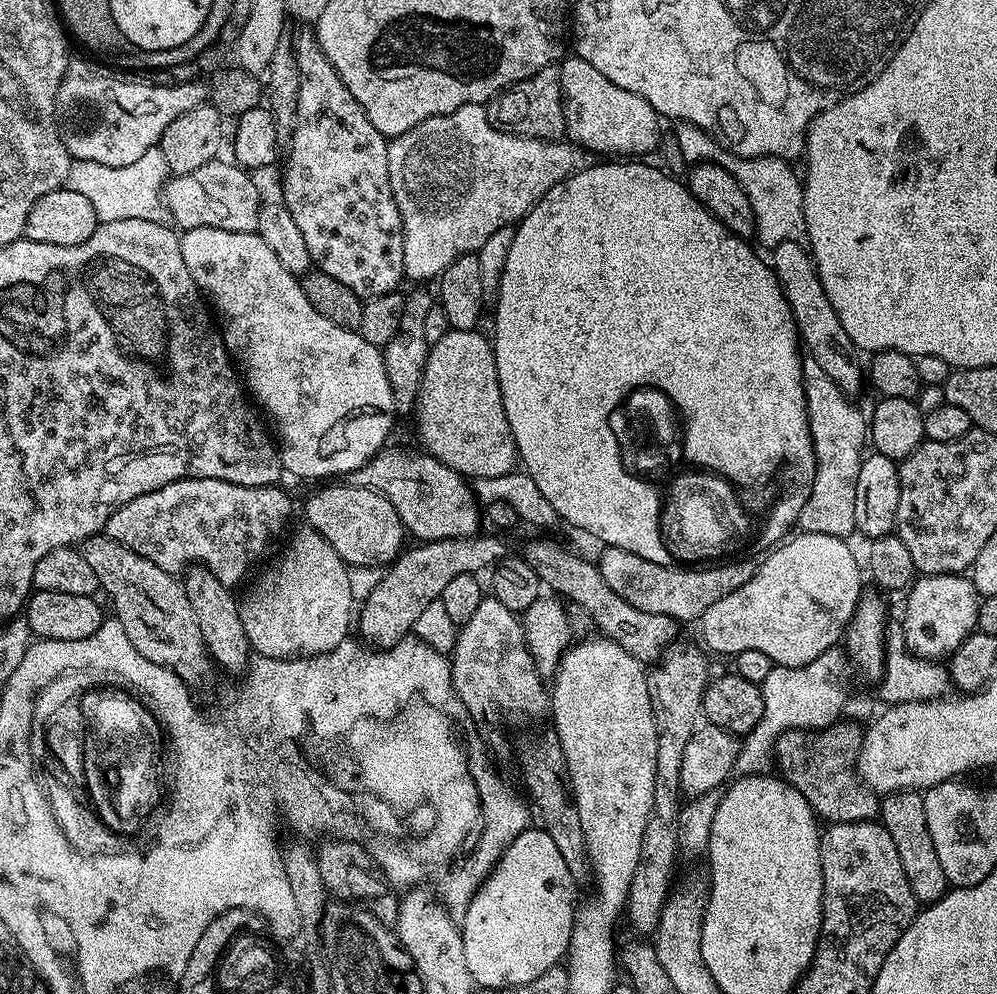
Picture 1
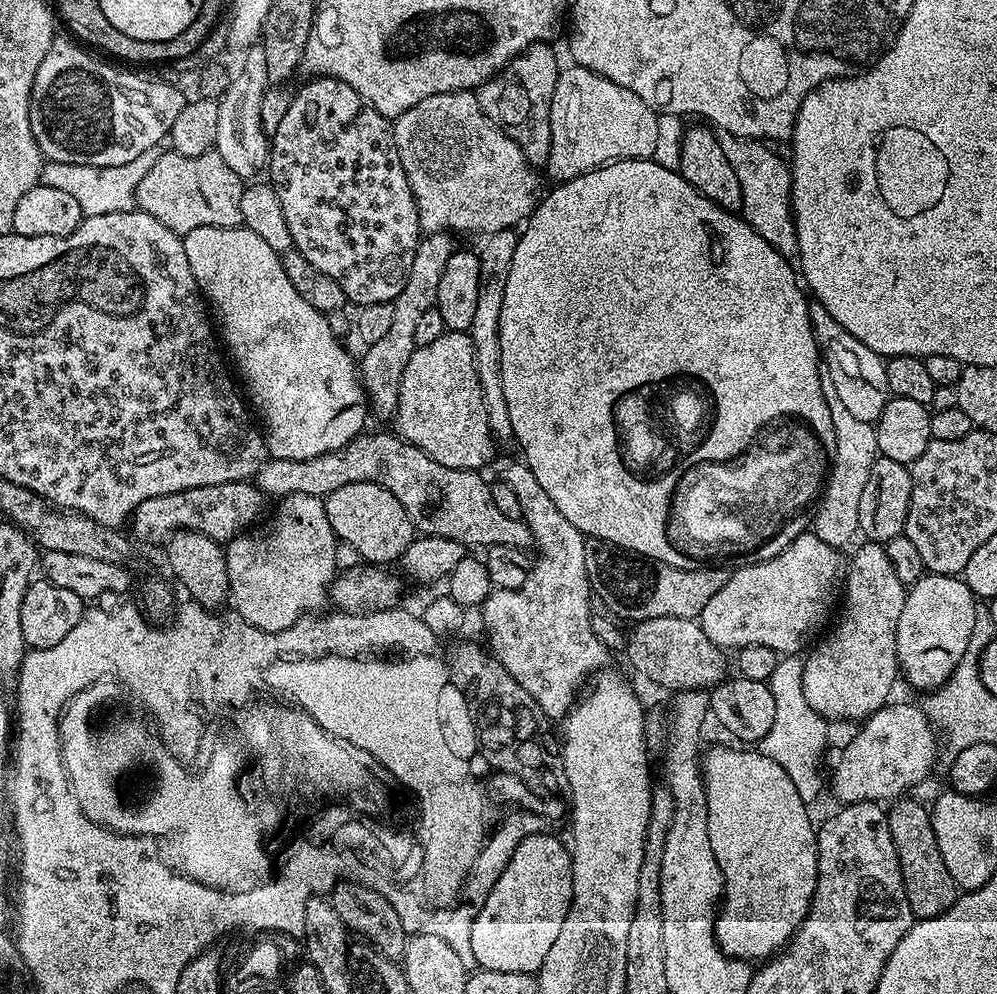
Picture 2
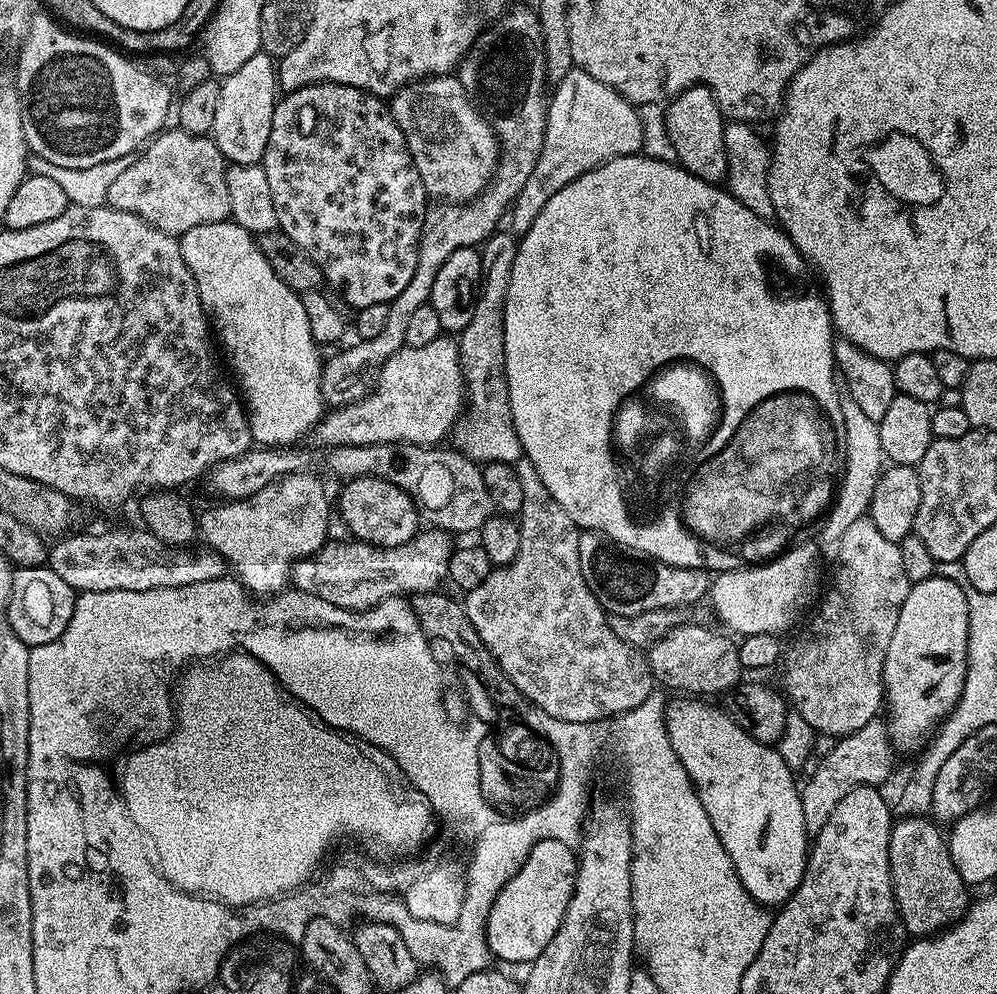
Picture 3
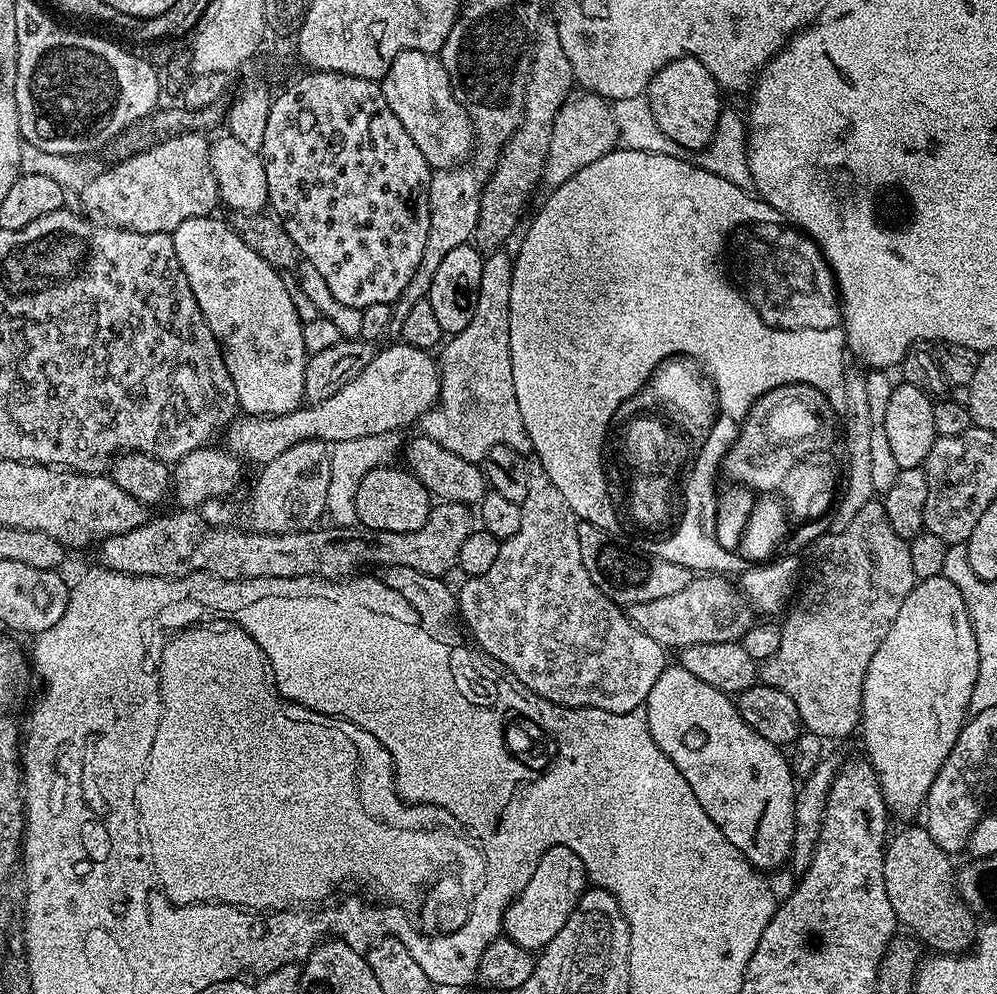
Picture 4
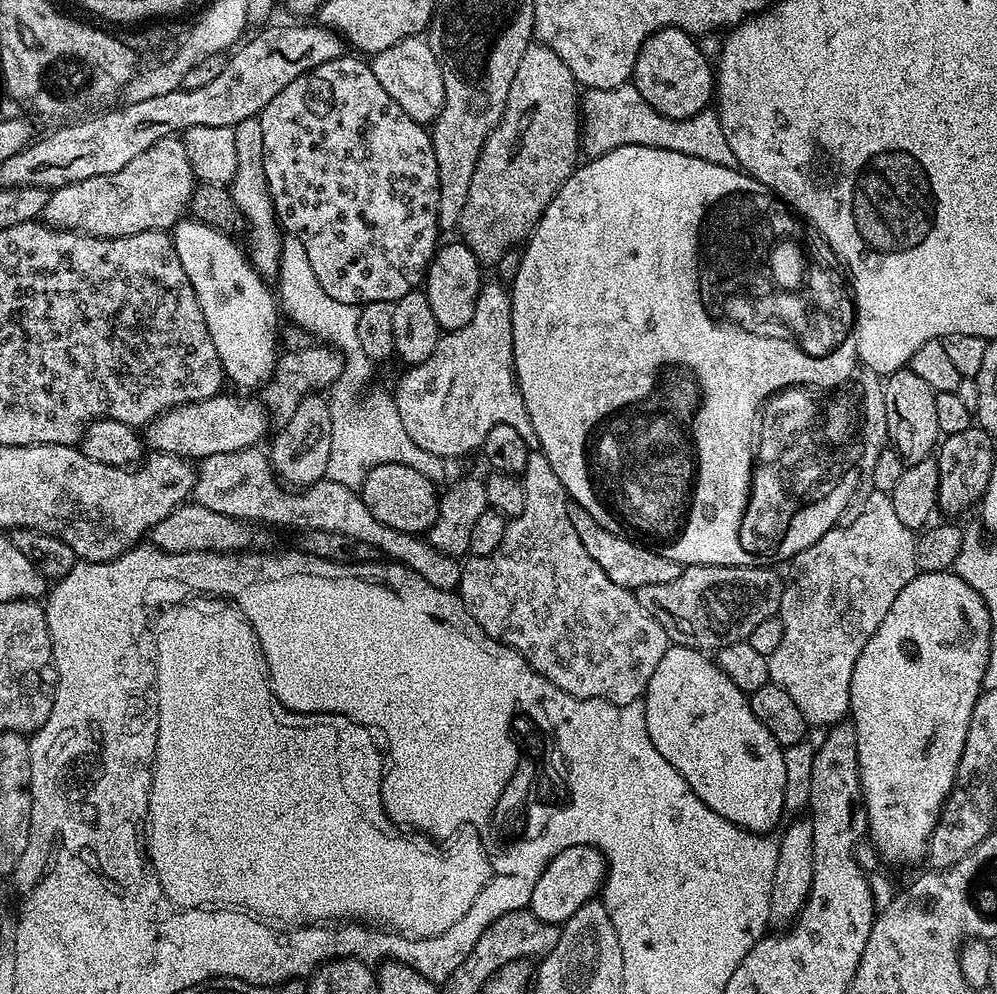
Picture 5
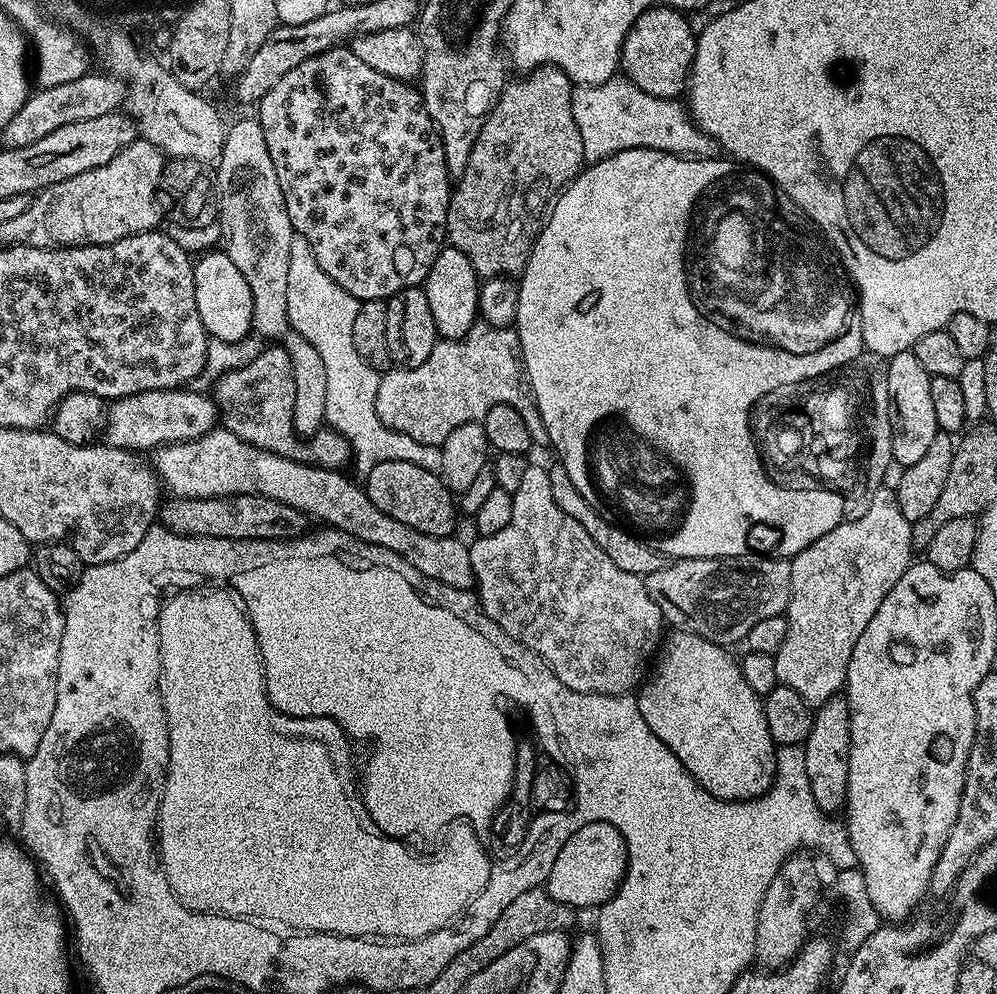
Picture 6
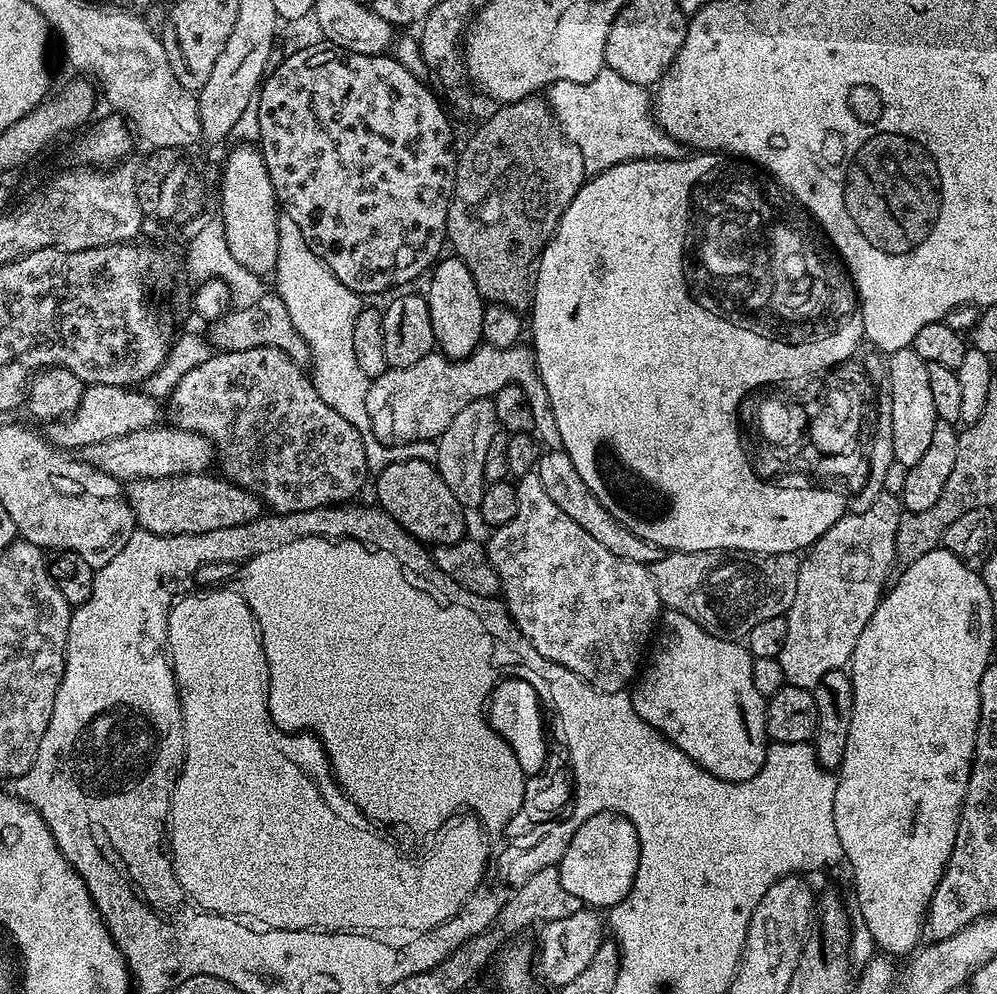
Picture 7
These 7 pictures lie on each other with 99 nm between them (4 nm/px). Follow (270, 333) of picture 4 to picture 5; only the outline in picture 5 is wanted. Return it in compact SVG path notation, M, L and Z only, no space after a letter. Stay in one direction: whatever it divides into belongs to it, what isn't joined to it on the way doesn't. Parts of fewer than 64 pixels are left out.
M181 218L170 235L178 262L194 286L225 377L240 388L259 389L272 378L278 359L278 300L273 289L268 289L269 283L255 272L245 249L239 248L229 233L214 230L202 220Z

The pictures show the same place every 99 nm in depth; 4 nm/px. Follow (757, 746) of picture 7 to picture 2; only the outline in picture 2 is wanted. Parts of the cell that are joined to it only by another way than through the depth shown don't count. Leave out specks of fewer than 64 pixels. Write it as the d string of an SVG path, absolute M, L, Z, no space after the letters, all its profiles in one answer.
M736 746L740 748L712 748L708 753L703 753L702 756L702 775L704 777L704 793L706 794L706 802L708 803L708 829L710 830L710 846L714 849L714 858L718 858L718 866L722 870L722 878L724 879L724 894L722 897L722 903L718 908L718 915L716 918L716 941L718 946L724 952L725 956L731 956L734 960L742 960L745 962L763 962L776 955L777 952L783 950L788 941L791 940L792 935L798 931L800 924L806 918L806 914L810 910L812 905L812 895L816 892L816 871L818 870L818 862L816 861L816 834L817 829L812 828L812 820L808 817L809 805L805 803L802 798L799 797L798 790L794 788L794 783L791 782L789 774L780 766L777 762L774 762L772 758L764 756L760 750L749 750L744 746Z

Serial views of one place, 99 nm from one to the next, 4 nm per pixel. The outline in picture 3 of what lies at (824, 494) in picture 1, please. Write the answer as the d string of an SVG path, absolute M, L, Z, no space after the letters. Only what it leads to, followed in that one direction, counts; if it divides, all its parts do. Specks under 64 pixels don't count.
M846 403L845 420L848 422L848 438L844 442L846 450L844 472L840 476L836 499L832 501L832 508L828 511L824 523L820 525L818 533L819 539L824 539L828 546L836 545L851 524L865 519L870 502L874 498L874 486L878 486L878 478L886 464L879 429L873 423L859 422L860 419L860 409Z

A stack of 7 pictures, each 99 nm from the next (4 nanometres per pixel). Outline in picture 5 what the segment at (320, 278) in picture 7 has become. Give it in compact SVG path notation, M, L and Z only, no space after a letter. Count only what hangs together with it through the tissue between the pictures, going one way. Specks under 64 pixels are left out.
M285 235L281 239L280 245L280 268L276 277L278 291L278 304L289 316L287 318L293 325L299 326L311 337L322 341L325 345L335 348L344 356L344 366L339 378L334 380L328 390L328 405L330 406L331 416L331 436L330 436L330 457L327 463L327 474L325 479L338 482L339 485L346 486L352 491L359 491L364 484L365 478L370 474L370 470L376 466L382 465L406 465L424 474L432 483L440 484L446 476L447 461L438 455L430 454L429 451L423 450L416 446L410 439L410 434L403 429L402 420L393 405L388 406L366 406L365 402L360 400L360 396L372 376L373 361L367 358L362 346L358 342L358 314L360 308L354 304L336 301L330 298L326 290L319 285L318 278L311 269L310 260L306 255L306 250L302 247L302 242L298 238Z

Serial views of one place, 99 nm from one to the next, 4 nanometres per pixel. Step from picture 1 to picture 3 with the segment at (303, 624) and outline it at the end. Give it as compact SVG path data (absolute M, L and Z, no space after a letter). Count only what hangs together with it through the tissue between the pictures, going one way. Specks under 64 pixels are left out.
M295 472L281 476L258 494L250 494L245 500L220 502L217 508L208 508L198 516L198 532L203 543L217 552L225 560L227 567L236 571L235 579L244 587L245 592L256 598L271 598L287 589L292 575L292 565L298 560L313 556L328 540L327 526L328 492L316 476Z

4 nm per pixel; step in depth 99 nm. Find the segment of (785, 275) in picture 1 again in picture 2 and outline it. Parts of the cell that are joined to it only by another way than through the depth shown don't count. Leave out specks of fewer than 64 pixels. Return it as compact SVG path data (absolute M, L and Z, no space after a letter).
M818 302L809 303L808 313L814 330L814 338L822 353L822 367L828 372L837 390L837 401L844 408L851 409L858 422L875 425L890 399L886 386L886 363L870 346L862 346L850 330L842 330L834 318Z

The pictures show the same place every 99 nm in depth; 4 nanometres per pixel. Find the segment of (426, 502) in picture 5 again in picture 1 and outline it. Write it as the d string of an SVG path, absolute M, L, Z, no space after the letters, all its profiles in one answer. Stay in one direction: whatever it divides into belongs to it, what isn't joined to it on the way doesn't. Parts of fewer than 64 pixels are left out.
M332 482L317 488L320 489L304 504L307 527L322 534L345 564L380 570L391 565L401 554L406 529L402 518L398 518L398 510L394 510L381 492L373 488L351 488L347 482Z

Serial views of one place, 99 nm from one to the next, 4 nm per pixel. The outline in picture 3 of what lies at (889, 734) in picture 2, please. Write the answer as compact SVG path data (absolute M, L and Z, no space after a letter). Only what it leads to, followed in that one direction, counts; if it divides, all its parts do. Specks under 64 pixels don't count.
M877 718L866 722L862 730L854 730L854 734L839 737L834 750L830 750L830 754L819 757L820 765L813 770L812 777L805 784L803 781L800 788L802 819L806 822L808 833L815 834L822 830L822 826L826 826L826 818L830 818L834 806L838 806L838 802L846 798L850 790L863 784L884 786L888 775L892 772L892 755L894 749L892 741L888 739L883 719Z

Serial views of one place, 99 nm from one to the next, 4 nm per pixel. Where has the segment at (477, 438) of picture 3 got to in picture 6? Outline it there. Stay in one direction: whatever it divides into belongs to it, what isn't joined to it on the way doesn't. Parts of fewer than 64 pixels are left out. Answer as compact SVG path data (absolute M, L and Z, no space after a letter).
M477 322L472 325L472 329L464 335L462 340L437 339L430 358L426 358L422 366L413 368L396 366L383 373L378 386L376 410L378 418L388 428L409 435L418 443L441 446L456 427L483 421L485 414L495 404L514 406L514 410L522 414L526 422L526 430L530 430L533 445L548 444L542 414L538 414L538 406L532 396L532 387L528 384L528 377L524 374L524 366L520 359L520 339L515 327L495 328L488 323Z

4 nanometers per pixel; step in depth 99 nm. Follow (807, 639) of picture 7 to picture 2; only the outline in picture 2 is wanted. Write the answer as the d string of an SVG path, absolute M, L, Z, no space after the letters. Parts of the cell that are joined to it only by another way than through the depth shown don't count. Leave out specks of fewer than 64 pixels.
M875 542L861 543L861 548L847 561L846 575L842 580L842 600L844 596L844 613L840 621L828 632L828 637L813 650L809 656L803 657L804 673L802 674L802 690L805 691L806 702L818 715L830 720L854 720L863 722L889 703L892 687L898 680L896 662L896 631L898 618L902 614L902 606L906 595L906 585L894 574L890 566L890 558L886 558L886 550Z

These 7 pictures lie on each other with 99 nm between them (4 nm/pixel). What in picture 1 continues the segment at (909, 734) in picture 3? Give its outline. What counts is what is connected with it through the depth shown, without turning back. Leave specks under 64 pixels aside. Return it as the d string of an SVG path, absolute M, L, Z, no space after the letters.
M953 574L950 576L926 576L921 575L907 589L908 605L904 608L904 624L902 631L904 633L904 642L907 651L913 656L921 656L923 660L933 662L943 661L951 656L958 646L971 632L977 631L978 628L978 610L980 609L981 597L976 592L976 587L972 585L971 579L964 574Z

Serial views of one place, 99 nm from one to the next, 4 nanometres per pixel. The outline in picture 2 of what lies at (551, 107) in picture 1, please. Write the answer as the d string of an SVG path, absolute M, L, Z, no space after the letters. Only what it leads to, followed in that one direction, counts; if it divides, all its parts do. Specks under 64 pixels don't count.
M548 42L529 44L525 52L519 52L497 76L492 76L481 84L476 92L476 101L488 116L508 116L508 137L524 151L524 157L533 166L544 166L550 154L551 98L562 69L561 62L556 61L556 52L552 47Z

